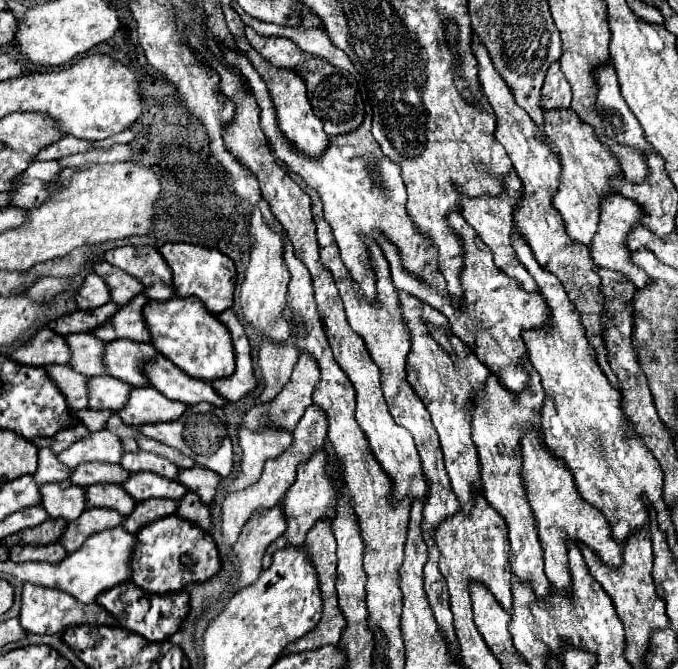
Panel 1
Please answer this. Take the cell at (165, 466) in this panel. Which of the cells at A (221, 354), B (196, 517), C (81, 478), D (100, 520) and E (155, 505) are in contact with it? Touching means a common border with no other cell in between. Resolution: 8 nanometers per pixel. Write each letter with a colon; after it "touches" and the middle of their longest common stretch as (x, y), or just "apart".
A: apart
B: apart
C: touches (124, 468)
D: apart
E: apart

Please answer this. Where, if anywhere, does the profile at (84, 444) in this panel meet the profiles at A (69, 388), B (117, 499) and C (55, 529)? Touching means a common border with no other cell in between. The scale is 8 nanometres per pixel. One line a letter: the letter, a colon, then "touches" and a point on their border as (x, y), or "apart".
A: apart
B: apart
C: apart

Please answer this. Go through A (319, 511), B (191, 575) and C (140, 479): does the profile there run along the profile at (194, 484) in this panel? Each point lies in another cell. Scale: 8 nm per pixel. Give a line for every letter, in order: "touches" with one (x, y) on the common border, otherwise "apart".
A: apart
B: apart
C: touches (182, 484)

